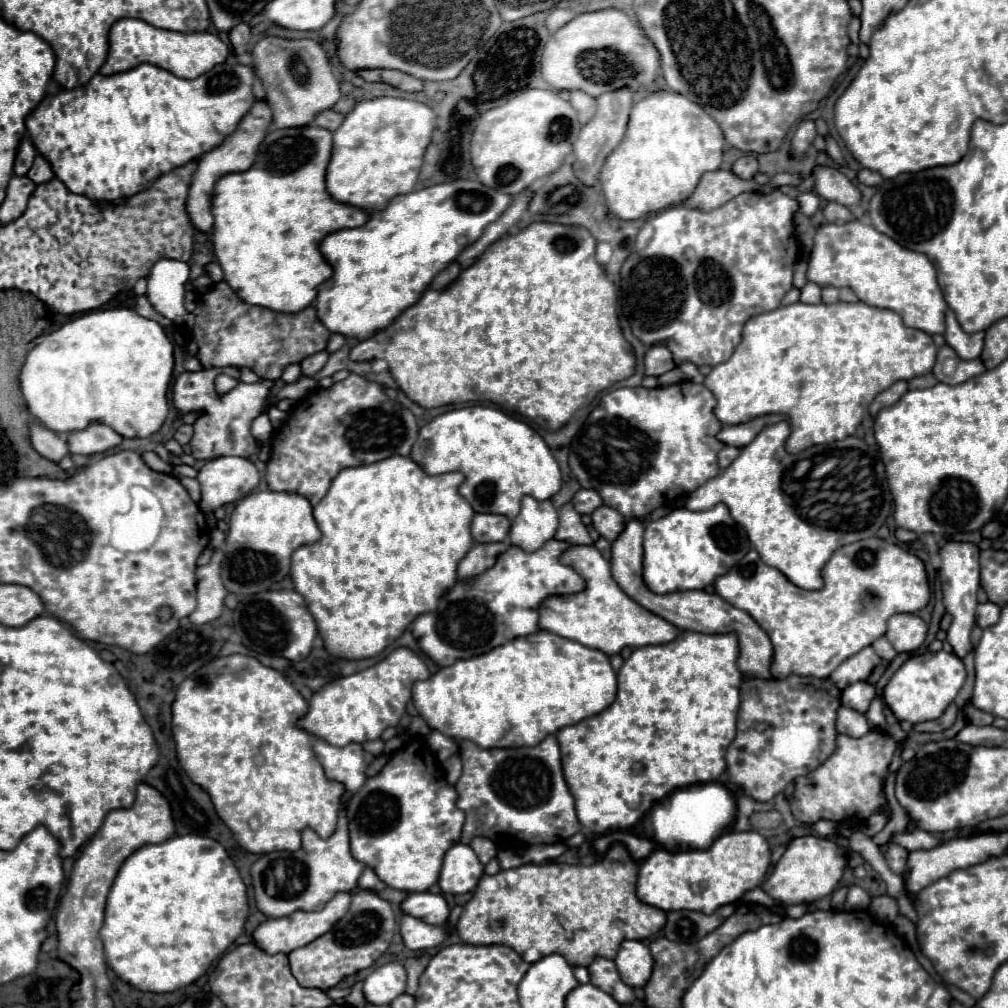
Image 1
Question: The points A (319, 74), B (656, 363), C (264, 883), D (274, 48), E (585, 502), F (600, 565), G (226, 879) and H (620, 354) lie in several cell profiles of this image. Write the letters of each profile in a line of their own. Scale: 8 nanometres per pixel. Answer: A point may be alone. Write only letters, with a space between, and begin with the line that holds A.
A D
B
C
E
F
G
H

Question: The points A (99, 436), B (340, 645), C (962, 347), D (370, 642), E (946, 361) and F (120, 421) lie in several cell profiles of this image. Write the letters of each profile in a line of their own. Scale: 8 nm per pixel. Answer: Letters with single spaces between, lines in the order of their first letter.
A
B D
C
E
F

